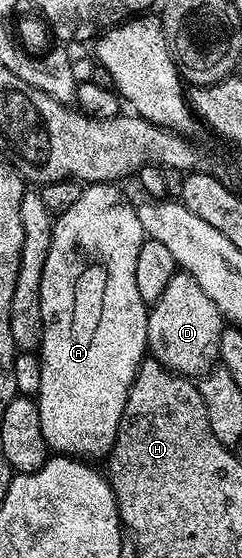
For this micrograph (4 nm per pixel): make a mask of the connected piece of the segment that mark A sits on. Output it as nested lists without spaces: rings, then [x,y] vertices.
[[[105,182],[103,184],[90,184],[87,185],[81,194],[80,200],[76,200],[67,205],[63,214],[55,217],[54,231],[52,233],[52,241],[50,242],[50,254],[46,254],[46,266],[42,270],[42,284],[40,286],[40,317],[42,318],[42,326],[44,329],[40,331],[40,347],[38,349],[38,355],[40,357],[40,365],[42,366],[42,382],[40,383],[40,391],[38,393],[38,403],[40,406],[40,426],[42,428],[42,438],[48,443],[49,449],[53,453],[63,454],[71,456],[73,458],[87,458],[89,461],[96,462],[96,459],[107,457],[108,453],[112,451],[114,446],[114,438],[116,437],[116,431],[120,425],[120,419],[122,418],[122,410],[126,406],[126,398],[128,397],[128,391],[130,386],[134,382],[136,377],[136,371],[139,370],[140,364],[146,359],[146,349],[148,347],[148,313],[150,311],[149,305],[145,304],[142,294],[138,294],[138,282],[134,279],[134,269],[138,266],[138,250],[142,250],[146,235],[142,228],[141,222],[139,222],[138,214],[136,213],[133,201],[128,201],[122,193],[119,192],[119,187],[113,186],[111,183]]]

